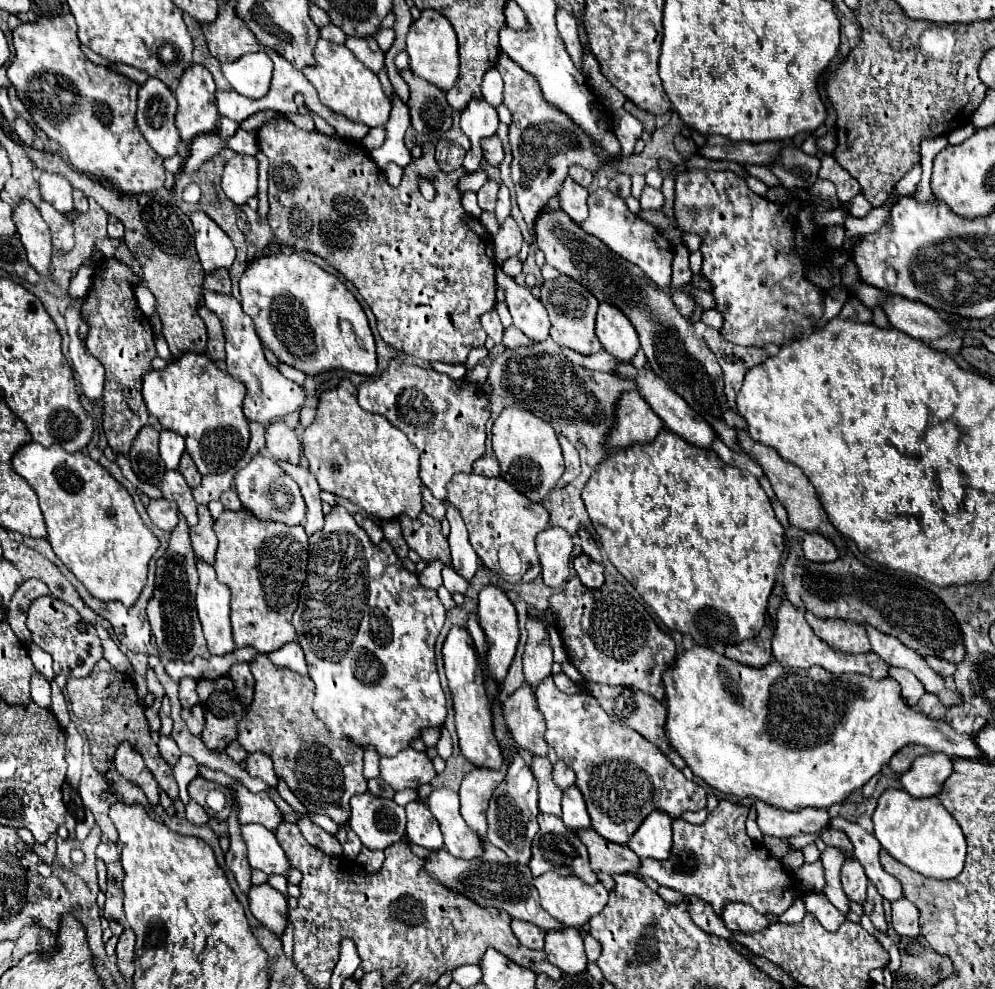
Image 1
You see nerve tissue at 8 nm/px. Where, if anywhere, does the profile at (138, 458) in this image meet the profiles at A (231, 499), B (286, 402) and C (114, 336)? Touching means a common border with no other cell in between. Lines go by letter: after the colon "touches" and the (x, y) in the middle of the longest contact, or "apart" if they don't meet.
A: apart
B: apart
C: touches (136, 436)

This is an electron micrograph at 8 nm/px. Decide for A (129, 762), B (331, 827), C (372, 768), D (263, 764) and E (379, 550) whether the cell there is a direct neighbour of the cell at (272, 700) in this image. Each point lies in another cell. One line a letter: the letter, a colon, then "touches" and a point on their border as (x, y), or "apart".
A: apart
B: touches (326, 816)
C: touches (363, 766)
D: touches (271, 761)
E: touches (323, 722)

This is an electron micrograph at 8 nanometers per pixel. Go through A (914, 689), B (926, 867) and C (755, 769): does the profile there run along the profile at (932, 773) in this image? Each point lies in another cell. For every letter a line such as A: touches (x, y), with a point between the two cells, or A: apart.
A: apart
B: touches (915, 796)
C: touches (942, 752)

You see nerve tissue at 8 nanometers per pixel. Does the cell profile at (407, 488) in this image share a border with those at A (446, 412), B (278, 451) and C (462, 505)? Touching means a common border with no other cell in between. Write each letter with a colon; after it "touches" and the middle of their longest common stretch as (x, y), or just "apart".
A: touches (396, 428)
B: touches (301, 447)
C: apart

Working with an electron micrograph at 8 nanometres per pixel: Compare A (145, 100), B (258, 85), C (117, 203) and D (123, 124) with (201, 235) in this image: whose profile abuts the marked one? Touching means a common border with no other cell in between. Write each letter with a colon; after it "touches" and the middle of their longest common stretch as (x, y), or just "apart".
A: apart
B: apart
C: touches (194, 246)
D: apart

